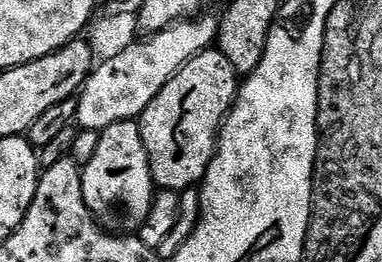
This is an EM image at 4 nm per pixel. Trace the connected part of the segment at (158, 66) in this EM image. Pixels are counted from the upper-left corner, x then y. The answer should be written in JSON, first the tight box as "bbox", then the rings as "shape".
{"bbox":[74,16,220,131],"shape":[[[204,16],[176,21],[162,31],[134,40],[132,45],[119,52],[114,59],[97,64],[84,80],[84,87],[76,101],[74,121],[80,129],[99,131],[114,123],[136,121],[146,111],[146,107],[150,107],[158,91],[166,87],[168,80],[185,63],[205,49],[213,48],[220,31],[220,22],[215,16]]]}

